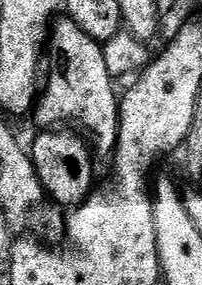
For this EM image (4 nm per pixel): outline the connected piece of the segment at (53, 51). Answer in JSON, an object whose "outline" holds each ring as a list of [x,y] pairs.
{"outline":[[[70,19],[63,20],[57,20],[50,29],[50,44],[46,49],[46,72],[43,74],[42,88],[34,106],[34,118],[36,117],[39,128],[44,131],[55,130],[65,123],[81,125],[76,127],[90,138],[95,160],[108,163],[113,160],[120,130],[118,89],[116,93],[112,86],[115,85],[114,79],[106,67],[103,44],[90,39],[90,35],[86,35],[86,31],[78,27],[78,23]]]}

